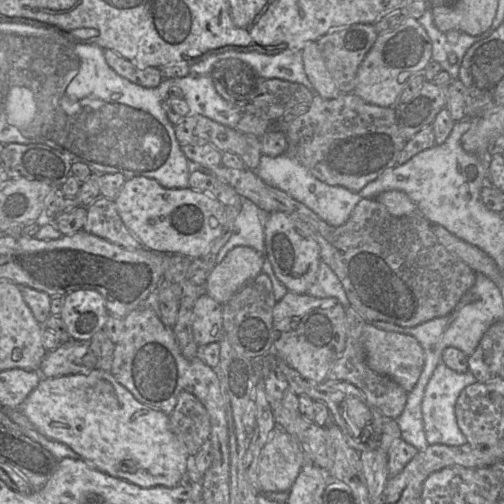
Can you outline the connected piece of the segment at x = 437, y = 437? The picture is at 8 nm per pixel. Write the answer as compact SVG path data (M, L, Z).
M443 363L435 368L427 383L421 403L424 432L429 445L459 446L467 443L465 435L457 424L455 404L461 391L476 382L476 378L469 371L456 372Z

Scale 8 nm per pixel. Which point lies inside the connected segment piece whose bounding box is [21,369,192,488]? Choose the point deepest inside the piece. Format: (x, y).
(93, 414)

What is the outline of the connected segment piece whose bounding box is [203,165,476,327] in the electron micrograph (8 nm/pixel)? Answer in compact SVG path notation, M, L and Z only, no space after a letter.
M223 165L203 170L233 187L243 199L250 200L263 212L282 212L297 217L309 225L320 248L321 262L335 273L351 307L368 323L385 321L401 327L415 327L432 319L444 317L454 310L475 283L476 272L439 243L432 231L433 224L419 213L395 217L390 215L376 198L368 198L358 202L346 223L335 227L327 224L316 213L287 193L266 184L253 170L239 170Z

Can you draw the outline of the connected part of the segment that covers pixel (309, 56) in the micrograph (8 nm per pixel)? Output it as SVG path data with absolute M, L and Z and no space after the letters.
M316 41L307 42L301 53L305 73L315 94L324 99L338 97L341 92L336 87L335 81L326 67Z

